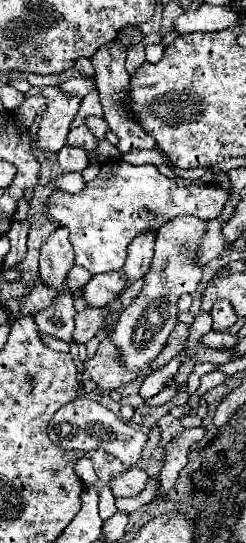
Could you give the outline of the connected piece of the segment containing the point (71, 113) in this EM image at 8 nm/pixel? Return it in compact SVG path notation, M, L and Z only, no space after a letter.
M42 86L40 94L48 100L38 130L38 146L46 152L58 152L66 144L70 122L80 110L82 98L66 94L60 86Z

